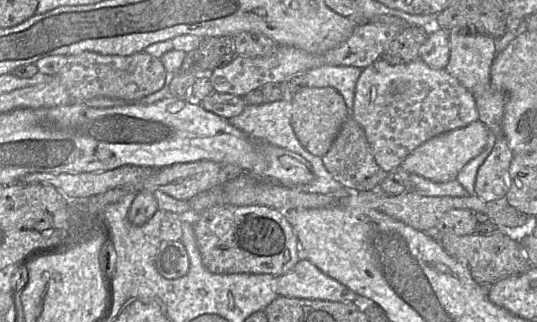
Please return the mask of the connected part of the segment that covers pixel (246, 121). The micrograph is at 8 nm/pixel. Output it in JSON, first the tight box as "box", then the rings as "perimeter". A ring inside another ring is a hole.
{"box":[229,99,309,160],"perimeter":[[[281,99],[259,105],[246,105],[244,110],[229,119],[229,122],[255,143],[285,148],[308,160],[306,154],[309,152],[296,137],[291,116],[291,99]]]}

